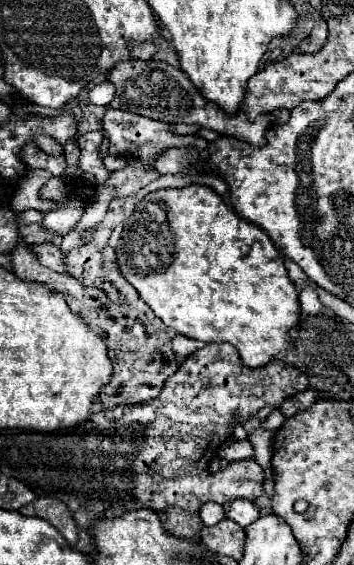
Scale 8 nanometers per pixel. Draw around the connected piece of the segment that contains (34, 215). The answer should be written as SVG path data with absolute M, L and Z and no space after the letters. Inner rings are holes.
M29 209L29 211L23 211L17 215L17 229L19 233L23 235L23 241L29 245L33 243L39 243L39 241L53 241L53 243L59 243L61 237L53 235L49 237L47 231L41 227L41 217L43 213L41 211L35 211L35 209Z

